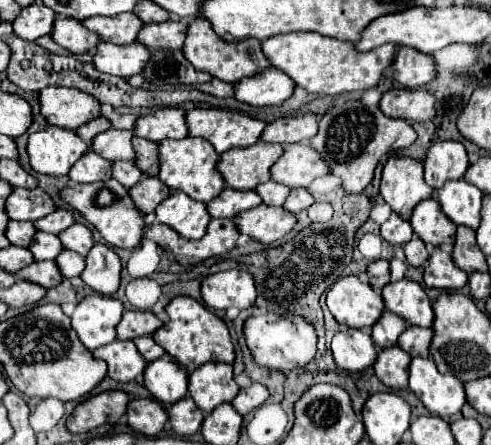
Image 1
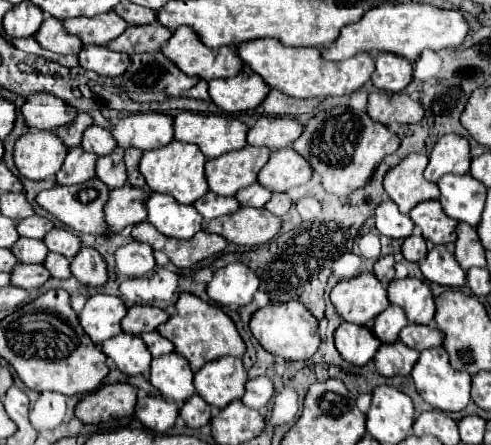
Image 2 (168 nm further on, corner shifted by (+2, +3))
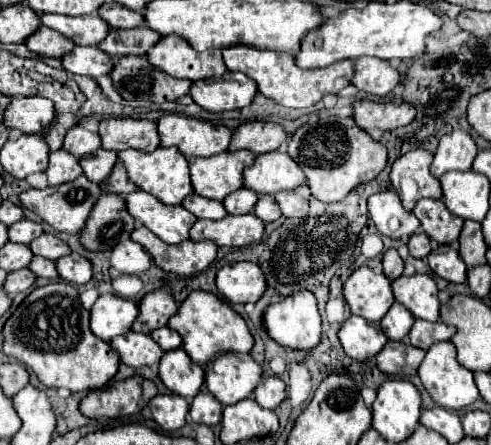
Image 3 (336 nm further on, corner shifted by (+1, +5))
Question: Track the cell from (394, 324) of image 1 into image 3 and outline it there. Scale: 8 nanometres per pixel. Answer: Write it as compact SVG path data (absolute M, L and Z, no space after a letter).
M393 303L387 315L381 319L381 327L391 341L405 341L413 321L415 317L401 303Z

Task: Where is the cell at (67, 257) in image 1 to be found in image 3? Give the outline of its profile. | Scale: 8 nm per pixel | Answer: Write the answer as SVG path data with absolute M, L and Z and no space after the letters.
M33 257L31 263L29 263L29 269L37 275L37 277L47 277L51 281L57 281L57 273L55 273L55 265L53 261L47 261L43 257Z

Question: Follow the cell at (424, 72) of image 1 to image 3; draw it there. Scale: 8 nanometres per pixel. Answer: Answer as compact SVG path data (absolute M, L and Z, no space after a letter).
M361 57L355 61L355 73L351 85L369 95L387 95L399 83L399 73L389 65L389 61L377 57Z

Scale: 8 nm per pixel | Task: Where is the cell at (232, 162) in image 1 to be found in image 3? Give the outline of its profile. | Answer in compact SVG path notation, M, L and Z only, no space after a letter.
M225 151L207 159L189 161L191 187L197 195L223 201L243 185L243 169L255 161L247 151Z

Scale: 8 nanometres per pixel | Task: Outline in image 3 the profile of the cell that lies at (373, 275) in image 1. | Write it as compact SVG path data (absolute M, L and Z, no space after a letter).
M387 249L383 253L383 273L395 281L397 277L403 275L403 259L399 257L399 253L395 249Z

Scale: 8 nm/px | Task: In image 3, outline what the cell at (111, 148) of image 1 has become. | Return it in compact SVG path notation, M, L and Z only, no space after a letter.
M73 125L63 139L63 149L75 157L95 153L95 149L99 149L99 135L83 129L81 125Z

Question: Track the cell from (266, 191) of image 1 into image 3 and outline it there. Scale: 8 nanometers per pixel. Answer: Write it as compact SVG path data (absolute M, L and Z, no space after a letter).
M241 187L235 193L227 195L223 205L225 205L225 211L229 215L243 215L243 213L251 213L253 211L255 201L257 201L257 193L251 193L249 189Z

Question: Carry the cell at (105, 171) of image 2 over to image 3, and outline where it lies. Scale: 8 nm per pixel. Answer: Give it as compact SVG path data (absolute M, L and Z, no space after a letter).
M97 149L95 153L81 157L79 165L83 169L83 175L89 181L99 183L99 181L103 181L103 177L107 177L107 173L111 173L111 165L115 165L115 161L117 161L117 153L115 151Z

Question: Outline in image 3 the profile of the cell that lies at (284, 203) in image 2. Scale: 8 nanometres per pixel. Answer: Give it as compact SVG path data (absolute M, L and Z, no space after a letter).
M259 195L257 203L255 203L255 215L265 223L271 223L281 217L281 209L279 209L277 201L273 199L273 195Z

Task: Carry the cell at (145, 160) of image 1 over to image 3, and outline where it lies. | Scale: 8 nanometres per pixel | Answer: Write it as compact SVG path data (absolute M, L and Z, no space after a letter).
M115 163L111 175L101 181L101 189L107 193L115 193L115 195L127 195L131 191L137 191L137 187L131 181L127 181L125 169L119 163Z

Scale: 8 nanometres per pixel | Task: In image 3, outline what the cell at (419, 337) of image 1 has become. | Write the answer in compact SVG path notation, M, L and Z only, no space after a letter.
M415 319L411 333L409 333L409 339L411 339L411 345L421 347L421 349L429 349L437 341L449 341L455 335L455 331L457 331L455 327L447 327L441 321L429 323L423 319Z

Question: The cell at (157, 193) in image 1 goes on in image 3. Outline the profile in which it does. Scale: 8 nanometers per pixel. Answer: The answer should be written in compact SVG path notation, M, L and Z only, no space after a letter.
M103 193L93 205L79 241L87 251L111 251L135 229L135 219L123 207L123 197Z

